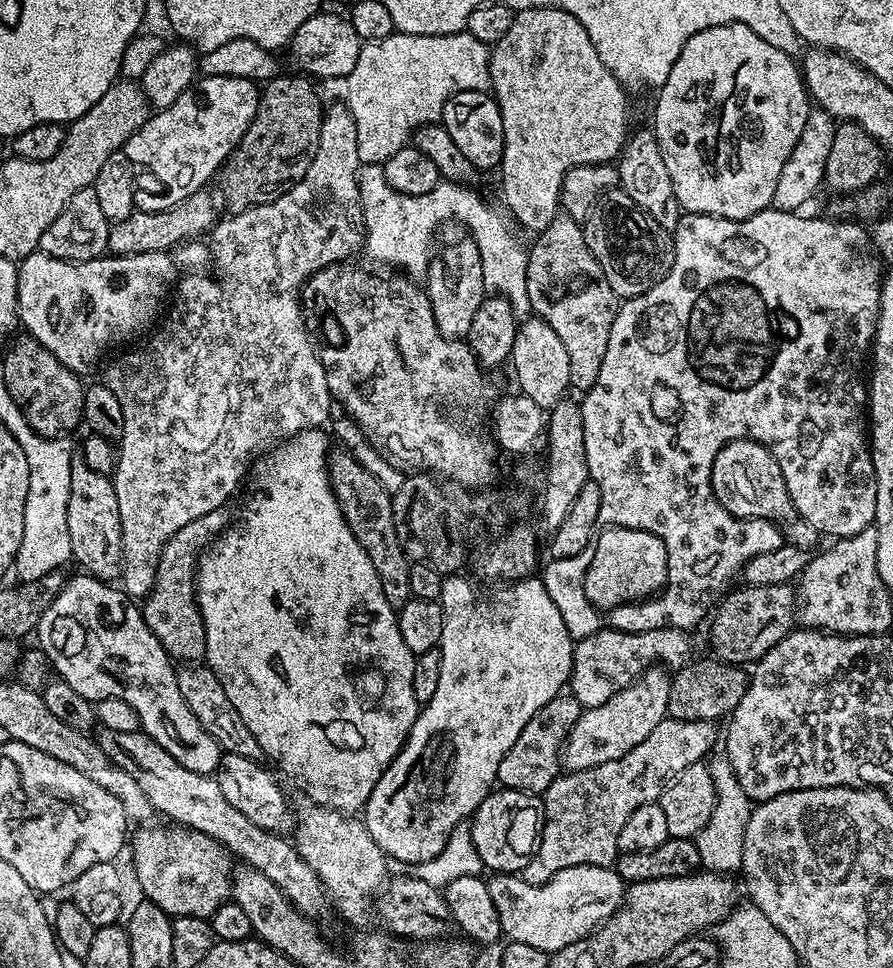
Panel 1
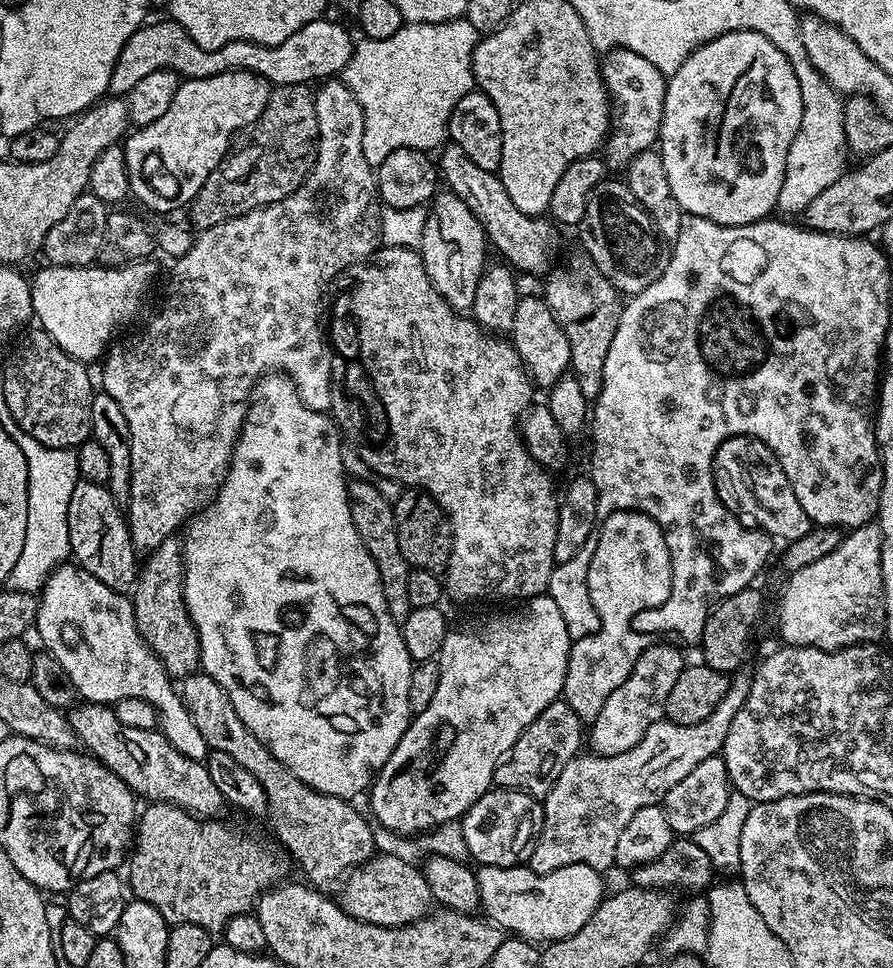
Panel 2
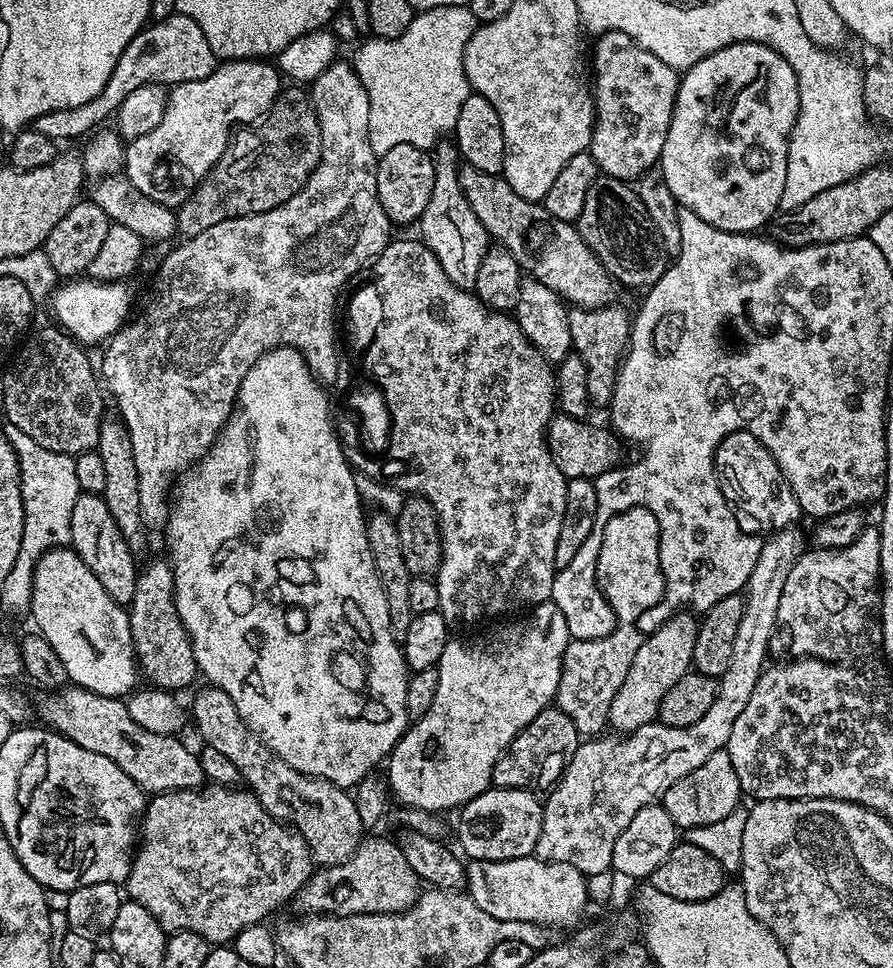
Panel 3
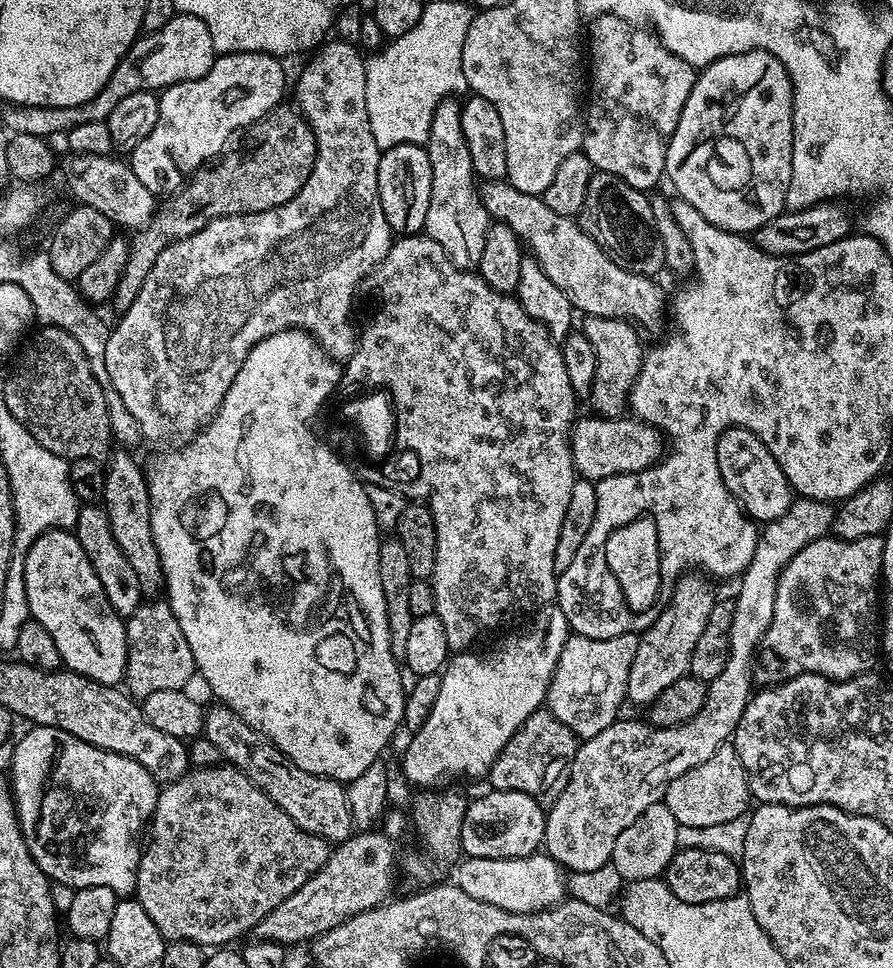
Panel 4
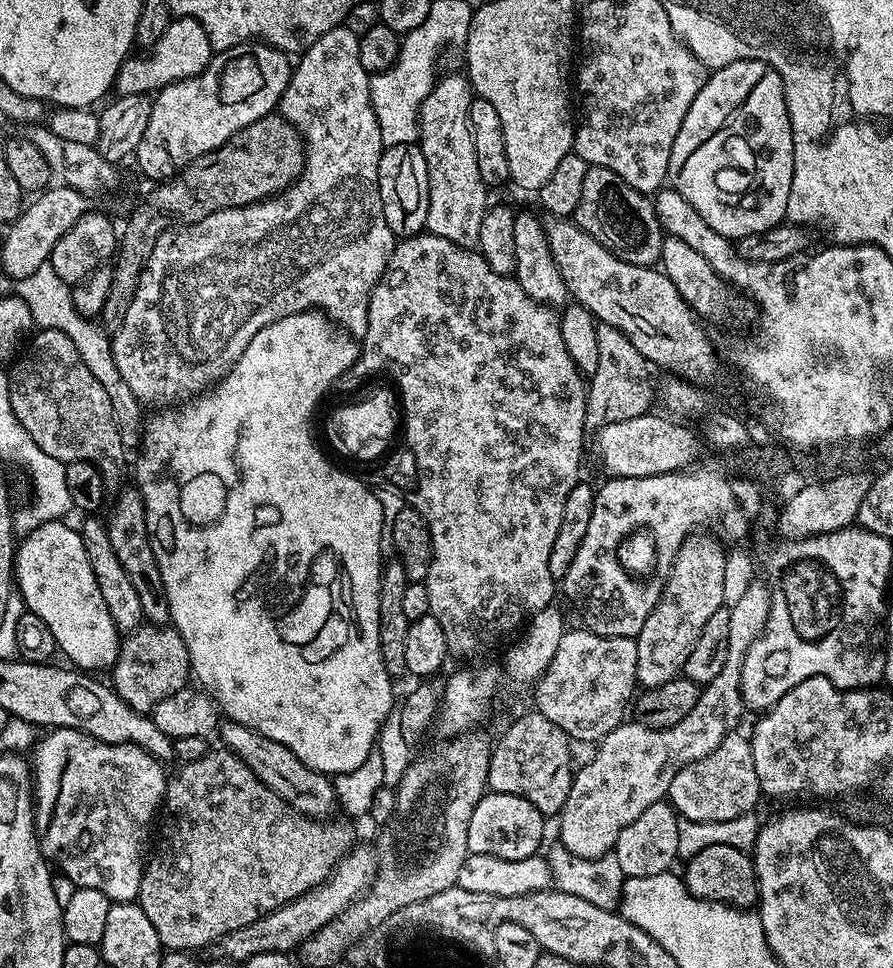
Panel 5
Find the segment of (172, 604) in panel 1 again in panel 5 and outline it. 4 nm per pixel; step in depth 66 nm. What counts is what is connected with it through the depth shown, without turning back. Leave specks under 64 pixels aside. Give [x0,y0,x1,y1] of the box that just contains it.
[110,622,190,713]

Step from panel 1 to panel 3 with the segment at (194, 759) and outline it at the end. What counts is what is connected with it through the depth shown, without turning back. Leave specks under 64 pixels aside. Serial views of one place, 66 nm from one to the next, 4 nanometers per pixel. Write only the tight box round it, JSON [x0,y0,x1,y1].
[30,547,138,697]

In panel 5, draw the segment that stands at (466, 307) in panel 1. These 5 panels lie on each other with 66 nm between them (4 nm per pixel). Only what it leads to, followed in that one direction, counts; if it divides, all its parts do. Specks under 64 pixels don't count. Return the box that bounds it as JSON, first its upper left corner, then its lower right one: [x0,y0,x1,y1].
[418,72,490,249]

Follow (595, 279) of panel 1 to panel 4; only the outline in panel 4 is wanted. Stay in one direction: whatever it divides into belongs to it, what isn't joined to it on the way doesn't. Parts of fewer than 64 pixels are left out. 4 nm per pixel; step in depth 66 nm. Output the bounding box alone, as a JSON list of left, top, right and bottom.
[582,316,645,418]

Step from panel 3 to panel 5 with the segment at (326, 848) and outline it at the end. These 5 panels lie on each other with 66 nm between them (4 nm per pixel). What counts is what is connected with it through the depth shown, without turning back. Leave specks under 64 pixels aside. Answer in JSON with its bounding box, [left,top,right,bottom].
[219,722,338,818]

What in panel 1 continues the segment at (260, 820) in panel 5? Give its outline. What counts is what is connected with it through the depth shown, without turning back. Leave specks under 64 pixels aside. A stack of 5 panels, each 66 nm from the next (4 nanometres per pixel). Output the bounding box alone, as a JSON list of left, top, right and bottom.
[130,823,230,920]

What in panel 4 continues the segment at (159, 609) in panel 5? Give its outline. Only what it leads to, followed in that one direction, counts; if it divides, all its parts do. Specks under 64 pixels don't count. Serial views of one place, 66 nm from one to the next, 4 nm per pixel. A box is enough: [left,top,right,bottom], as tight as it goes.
[102,447,164,597]

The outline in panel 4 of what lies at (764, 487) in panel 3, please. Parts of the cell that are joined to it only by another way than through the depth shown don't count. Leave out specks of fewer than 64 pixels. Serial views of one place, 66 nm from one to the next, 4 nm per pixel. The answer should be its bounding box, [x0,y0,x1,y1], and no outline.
[716,428,794,524]

